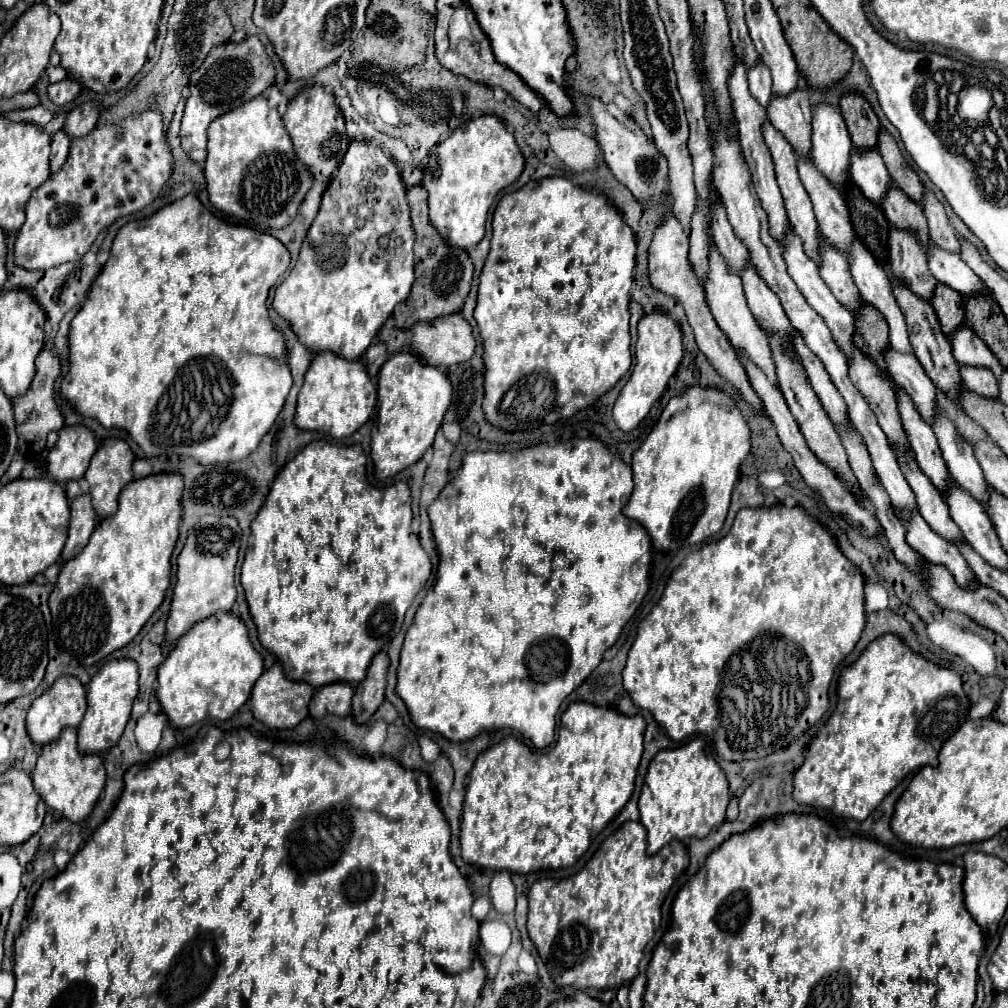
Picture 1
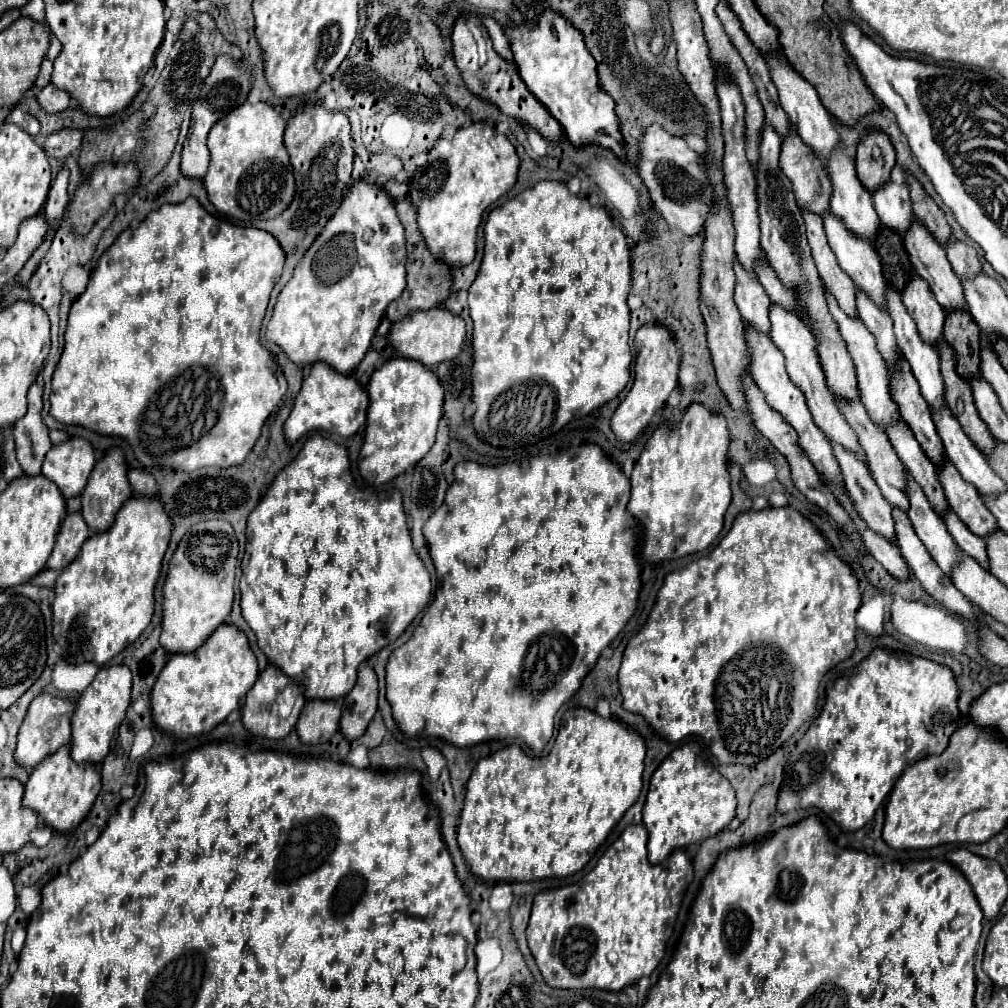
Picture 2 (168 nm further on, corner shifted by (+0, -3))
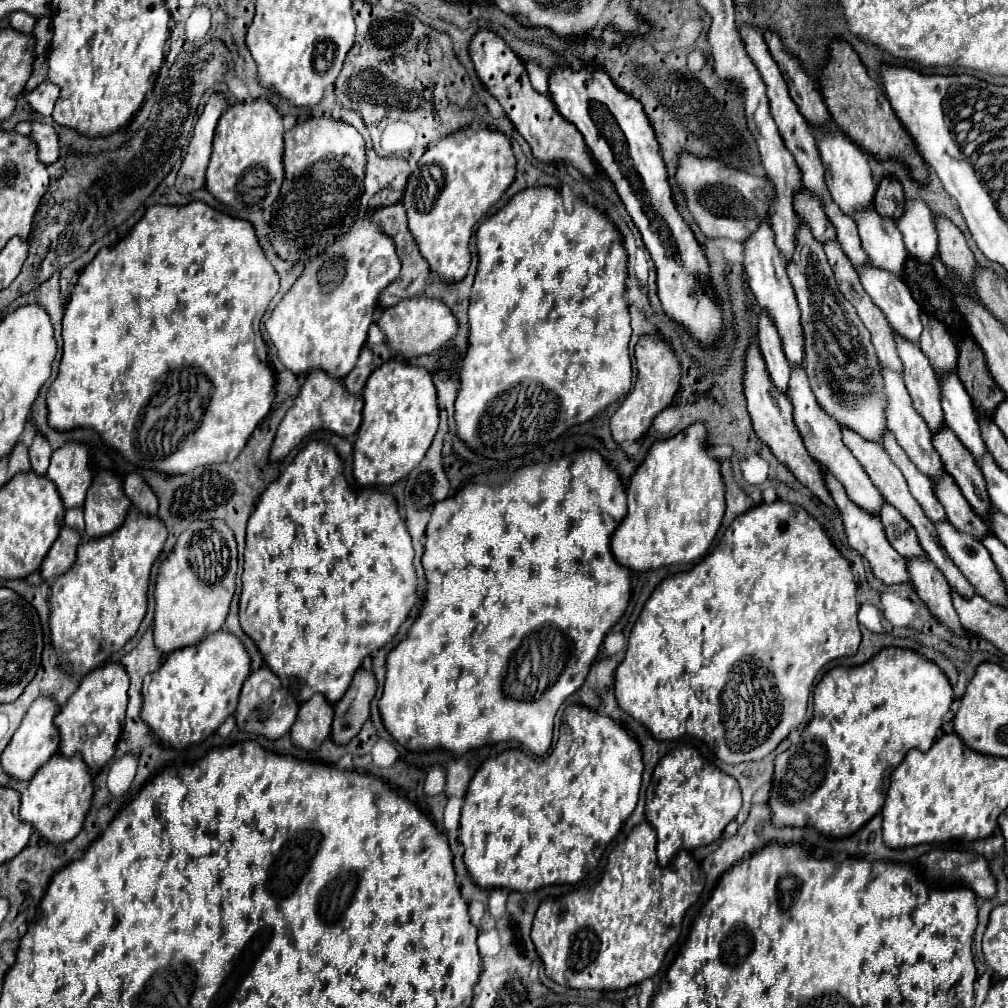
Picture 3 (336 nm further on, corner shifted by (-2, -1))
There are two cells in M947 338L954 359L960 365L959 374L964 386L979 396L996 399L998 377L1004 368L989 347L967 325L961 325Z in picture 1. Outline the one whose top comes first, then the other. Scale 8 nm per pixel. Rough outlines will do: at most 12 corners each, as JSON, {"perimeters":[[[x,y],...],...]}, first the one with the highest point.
{"perimeters":[[[961,325],[947,338],[958,365],[1004,368],[973,329]],[[960,365],[961,381],[996,399],[998,377],[986,366]]]}

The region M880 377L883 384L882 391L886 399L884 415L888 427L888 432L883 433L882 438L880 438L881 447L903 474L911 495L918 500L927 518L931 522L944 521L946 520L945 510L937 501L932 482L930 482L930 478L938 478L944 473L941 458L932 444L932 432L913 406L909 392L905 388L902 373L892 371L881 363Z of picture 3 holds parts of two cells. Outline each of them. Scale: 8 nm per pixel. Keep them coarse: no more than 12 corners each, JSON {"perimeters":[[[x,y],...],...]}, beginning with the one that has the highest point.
{"perimeters":[[[880,364],[884,415],[897,444],[929,478],[944,473],[932,432],[902,373]],[[891,431],[880,444],[903,474],[931,522],[946,520],[930,478],[913,464]]]}

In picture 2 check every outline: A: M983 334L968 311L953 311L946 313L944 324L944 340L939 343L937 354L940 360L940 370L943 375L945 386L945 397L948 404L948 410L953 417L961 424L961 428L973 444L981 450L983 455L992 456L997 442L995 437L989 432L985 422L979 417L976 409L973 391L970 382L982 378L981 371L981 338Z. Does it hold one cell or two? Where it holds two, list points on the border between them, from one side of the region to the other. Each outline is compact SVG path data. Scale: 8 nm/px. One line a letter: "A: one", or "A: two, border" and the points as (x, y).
A: two, border (945, 340), (952, 350), (953, 366), (956, 372), (969, 382)

